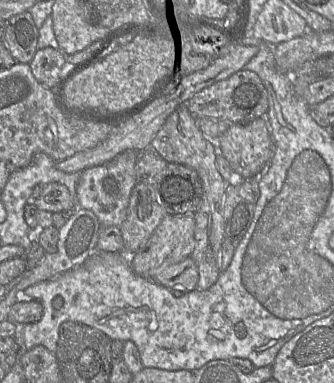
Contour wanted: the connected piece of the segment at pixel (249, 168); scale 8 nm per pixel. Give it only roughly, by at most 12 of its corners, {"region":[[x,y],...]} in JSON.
{"region":[[263,117],[215,141],[231,169],[256,177],[273,157]]}

